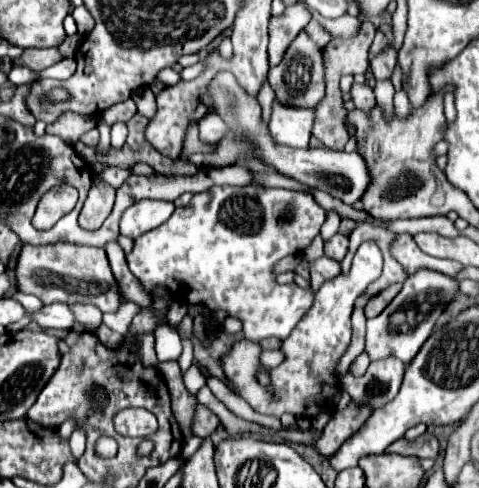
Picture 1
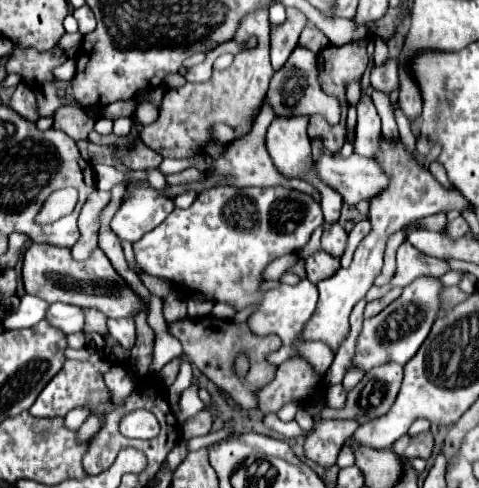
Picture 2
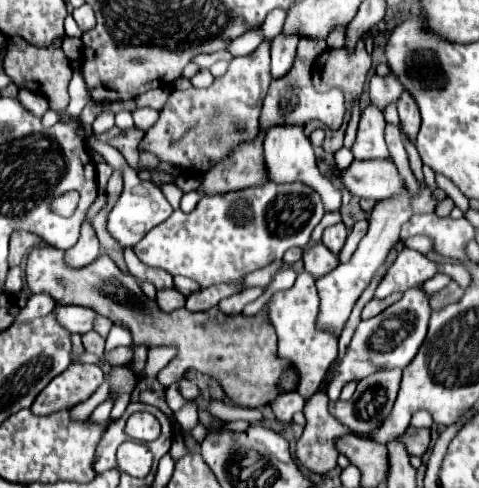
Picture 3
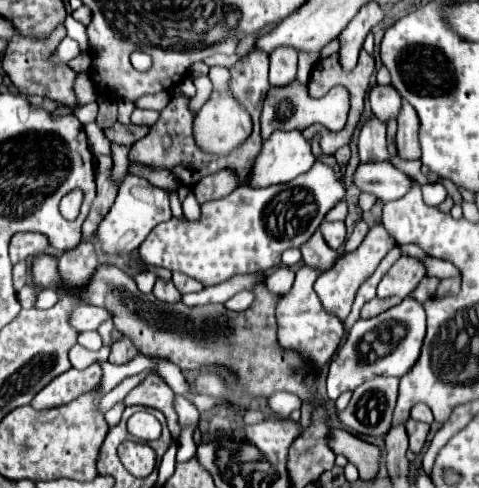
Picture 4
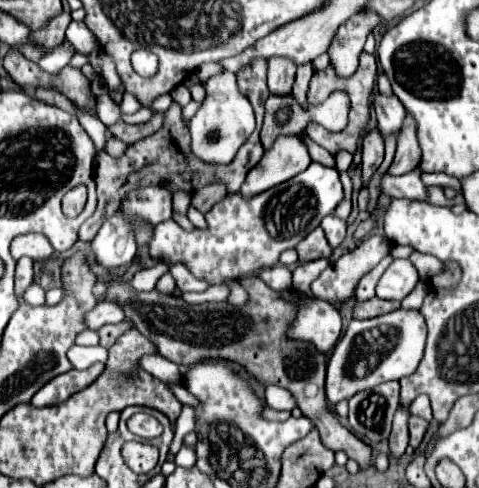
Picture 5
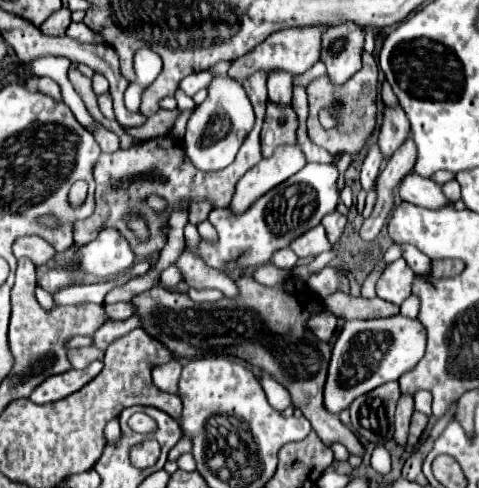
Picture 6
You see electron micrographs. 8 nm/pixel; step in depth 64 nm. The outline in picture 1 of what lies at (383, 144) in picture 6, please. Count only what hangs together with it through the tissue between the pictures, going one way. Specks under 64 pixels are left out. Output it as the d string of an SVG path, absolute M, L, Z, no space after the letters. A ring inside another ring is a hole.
M388 48L386 52L382 52L376 58L372 58L370 68L372 68L372 74L374 74L376 82L390 80L392 74L394 74L394 68L396 68L396 50Z

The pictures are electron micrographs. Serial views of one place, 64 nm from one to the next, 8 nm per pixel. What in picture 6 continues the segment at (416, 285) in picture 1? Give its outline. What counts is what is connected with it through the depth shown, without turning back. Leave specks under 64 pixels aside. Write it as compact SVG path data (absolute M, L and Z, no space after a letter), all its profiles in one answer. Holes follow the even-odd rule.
M400 314L378 320L346 320L334 342L328 380L324 386L324 408L330 414L340 414L350 408L358 396L386 382L398 380L408 372L408 368L414 368L420 362L424 348L424 326L418 320L410 320Z

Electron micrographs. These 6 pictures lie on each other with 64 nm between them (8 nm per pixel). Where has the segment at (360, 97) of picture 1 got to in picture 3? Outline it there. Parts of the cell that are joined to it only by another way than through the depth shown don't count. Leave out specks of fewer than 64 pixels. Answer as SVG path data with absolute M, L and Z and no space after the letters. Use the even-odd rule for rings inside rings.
M372 104L362 112L358 124L358 136L352 146L352 154L356 160L376 160L376 158L390 158L386 140L384 140L384 114Z

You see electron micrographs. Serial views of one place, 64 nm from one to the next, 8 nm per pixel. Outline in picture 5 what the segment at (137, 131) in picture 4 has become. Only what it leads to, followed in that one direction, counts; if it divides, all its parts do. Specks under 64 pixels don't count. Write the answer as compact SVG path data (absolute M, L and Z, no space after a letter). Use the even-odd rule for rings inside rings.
M156 112L156 116L152 116L150 122L146 124L138 124L138 126L130 126L130 124L124 124L122 120L116 122L108 132L116 138L120 138L122 142L126 144L132 144L132 142L138 142L140 138L146 138L150 136L152 132L156 132L156 128L162 128L162 120L164 120L164 112Z

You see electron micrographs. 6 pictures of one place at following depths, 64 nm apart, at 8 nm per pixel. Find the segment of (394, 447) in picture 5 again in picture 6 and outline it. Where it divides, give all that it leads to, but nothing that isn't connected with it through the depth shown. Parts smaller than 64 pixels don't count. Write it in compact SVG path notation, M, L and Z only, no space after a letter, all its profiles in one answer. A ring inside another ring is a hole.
M402 394L398 400L398 408L396 408L396 442L400 446L406 444L406 434L408 434L408 424L414 412L414 398L410 394Z

